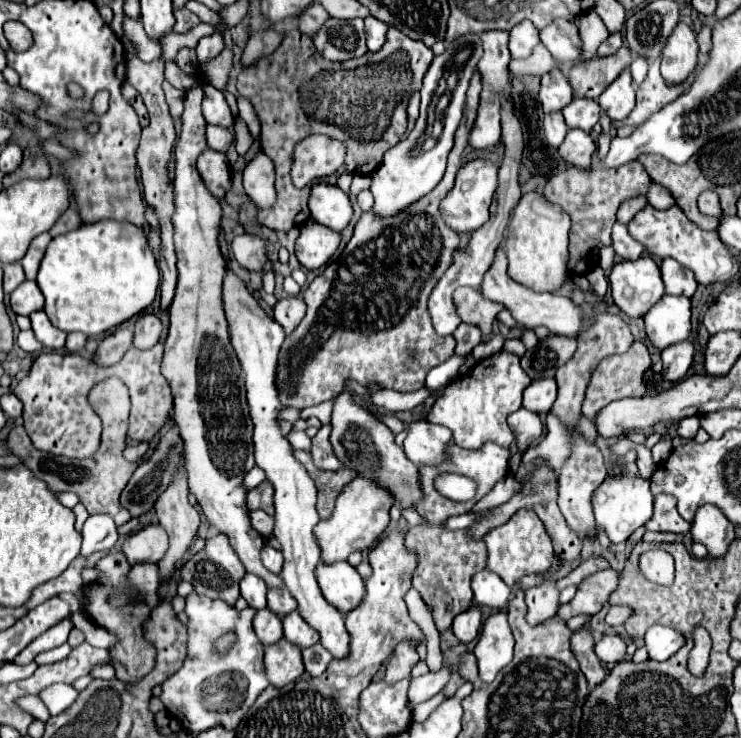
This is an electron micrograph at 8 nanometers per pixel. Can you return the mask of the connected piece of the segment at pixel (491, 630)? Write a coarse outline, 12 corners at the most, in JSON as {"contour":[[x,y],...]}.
{"contour":[[505,610],[485,620],[477,656],[479,678],[493,682],[511,662],[513,634]]}

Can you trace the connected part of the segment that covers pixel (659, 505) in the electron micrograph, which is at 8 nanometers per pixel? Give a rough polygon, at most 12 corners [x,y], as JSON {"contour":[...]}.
{"contour":[[669,494],[655,496],[647,530],[687,534],[691,524],[679,516]]}

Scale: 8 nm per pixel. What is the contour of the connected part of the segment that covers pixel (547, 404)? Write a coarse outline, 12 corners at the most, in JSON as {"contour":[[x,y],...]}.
{"contour":[[553,378],[533,382],[523,406],[547,414],[557,398]]}

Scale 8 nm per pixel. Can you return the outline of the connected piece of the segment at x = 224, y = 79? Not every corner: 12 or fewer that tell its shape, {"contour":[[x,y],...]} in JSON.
{"contour":[[225,48],[201,66],[209,82],[225,90],[233,68],[233,50]]}

